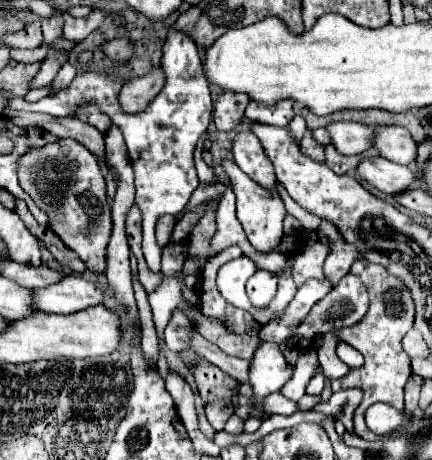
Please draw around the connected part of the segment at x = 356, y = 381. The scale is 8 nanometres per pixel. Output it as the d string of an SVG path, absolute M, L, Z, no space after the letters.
M356 261L352 265L352 273L358 275L368 293L370 293L370 309L366 313L366 317L354 325L354 327L346 327L340 329L340 337L350 343L356 345L356 349L360 353L364 353L366 363L360 369L352 369L346 377L332 381L332 389L340 391L340 389L350 389L350 387L358 387L364 391L362 403L356 407L354 411L354 433L366 441L387 441L397 439L400 435L404 435L404 429L410 425L410 421L397 429L390 435L372 435L370 429L364 423L364 413L370 405L384 401L390 403L398 409L404 407L404 388L408 377L412 375L412 367L410 367L410 357L402 347L402 337L404 333L408 333L414 325L414 299L408 291L408 287L404 287L404 283L400 283L400 279L396 279L394 275L388 275L388 271L376 263L368 263L368 261Z

